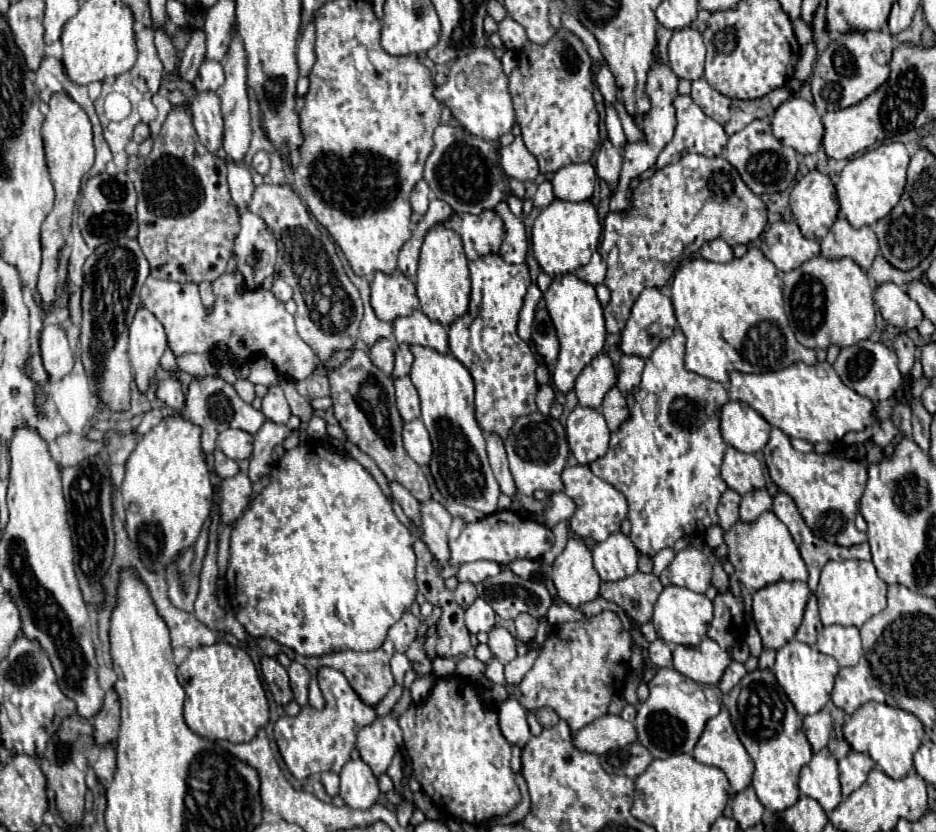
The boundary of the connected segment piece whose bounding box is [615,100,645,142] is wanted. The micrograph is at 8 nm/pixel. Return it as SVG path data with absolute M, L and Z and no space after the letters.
M618 100L615 102L615 108L621 119L623 129L628 142L639 142L644 140L644 134L642 130L636 125L633 120L633 117L627 114L624 106Z

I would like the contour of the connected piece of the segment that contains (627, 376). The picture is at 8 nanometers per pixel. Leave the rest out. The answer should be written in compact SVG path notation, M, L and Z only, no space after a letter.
M627 354L621 356L617 386L619 386L619 390L621 390L623 394L627 394L627 392L633 390L635 386L639 386L643 366L645 366L645 360L643 360L641 356L633 356L633 354L631 354L631 356L627 356Z

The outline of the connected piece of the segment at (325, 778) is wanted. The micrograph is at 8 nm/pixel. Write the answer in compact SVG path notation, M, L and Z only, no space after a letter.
M323 772L321 774L321 782L323 782L325 792L329 796L335 796L339 792L339 776L335 772Z

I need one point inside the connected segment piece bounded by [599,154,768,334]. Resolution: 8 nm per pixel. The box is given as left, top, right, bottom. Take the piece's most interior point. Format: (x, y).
(698, 199)

